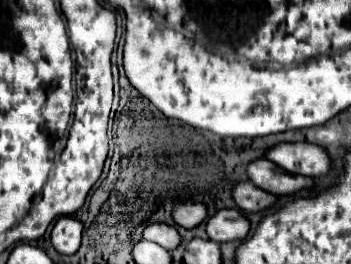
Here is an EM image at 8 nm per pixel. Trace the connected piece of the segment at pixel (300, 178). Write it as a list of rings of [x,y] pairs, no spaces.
[[[258,159],[248,165],[248,177],[254,185],[268,193],[292,195],[304,189],[314,189],[314,181],[304,175],[292,175],[280,165],[274,165],[270,159]]]

